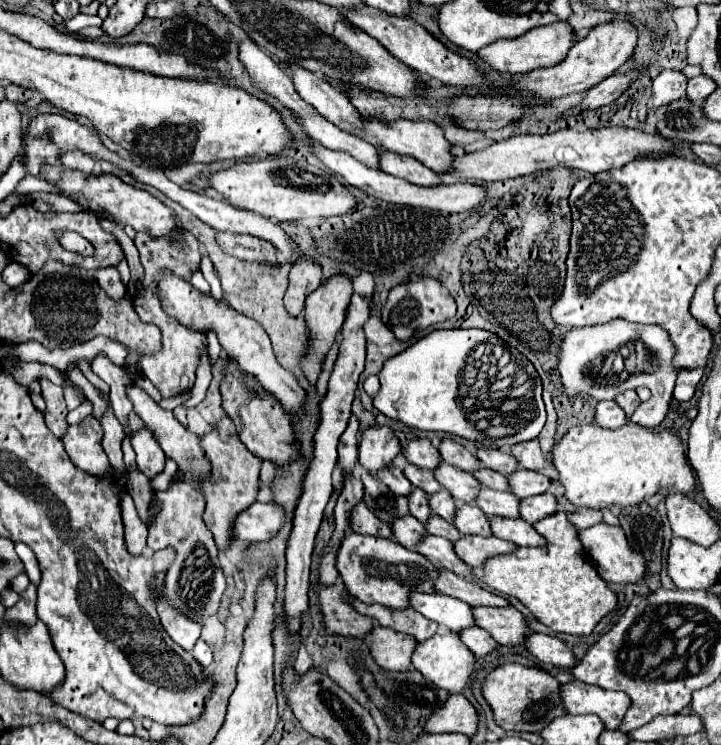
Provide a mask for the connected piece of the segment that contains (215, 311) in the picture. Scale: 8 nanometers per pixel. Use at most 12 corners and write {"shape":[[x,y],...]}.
{"shape":[[163,275],[163,311],[215,331],[227,357],[287,411],[307,393],[277,363],[269,335],[223,299]]}

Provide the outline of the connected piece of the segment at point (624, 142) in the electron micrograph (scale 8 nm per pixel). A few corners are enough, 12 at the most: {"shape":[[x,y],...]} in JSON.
{"shape":[[629,127],[513,135],[455,157],[481,183],[571,167],[593,175],[675,151]]}

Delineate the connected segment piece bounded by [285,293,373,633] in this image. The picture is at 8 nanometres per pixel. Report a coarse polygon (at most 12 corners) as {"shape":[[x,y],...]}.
{"shape":[[353,295],[321,403],[315,459],[287,543],[289,629],[309,607],[309,567],[331,497],[337,441],[365,361],[371,297]]}

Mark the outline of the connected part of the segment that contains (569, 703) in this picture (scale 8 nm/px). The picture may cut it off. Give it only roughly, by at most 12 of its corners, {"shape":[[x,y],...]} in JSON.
{"shape":[[583,681],[561,689],[567,713],[623,723],[631,699]]}

